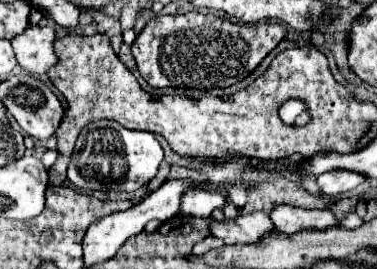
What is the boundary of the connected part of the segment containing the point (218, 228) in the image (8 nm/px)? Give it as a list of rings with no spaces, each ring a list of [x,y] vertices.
[[[255,211],[249,215],[239,215],[239,219],[229,221],[225,219],[223,223],[213,221],[211,223],[211,235],[221,237],[225,245],[255,245],[263,237],[267,237],[273,231],[273,221],[269,215]]]

